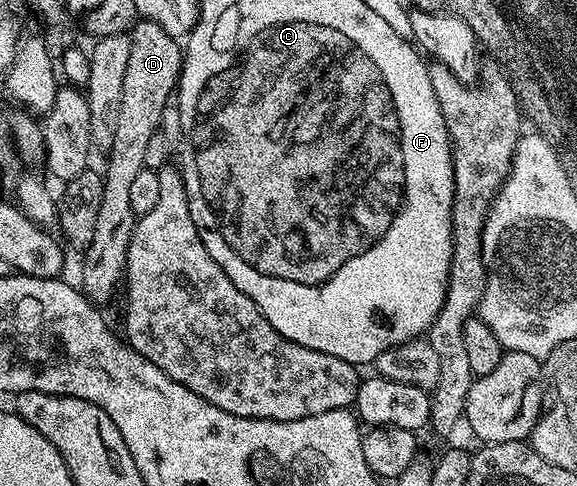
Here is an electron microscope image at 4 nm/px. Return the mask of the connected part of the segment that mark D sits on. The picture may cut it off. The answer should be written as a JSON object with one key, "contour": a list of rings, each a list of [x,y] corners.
{"contour":[[[144,21],[138,22],[136,26],[132,28],[131,31],[131,42],[129,45],[129,60],[127,61],[127,73],[125,74],[125,80],[123,81],[123,93],[121,94],[119,100],[119,106],[115,112],[115,118],[117,118],[117,124],[113,127],[113,144],[109,147],[109,160],[105,163],[105,171],[103,170],[103,178],[105,184],[103,185],[103,202],[99,205],[99,218],[95,221],[95,237],[93,238],[93,244],[83,252],[83,258],[85,259],[81,263],[81,283],[79,282],[80,290],[83,292],[86,299],[94,305],[102,305],[113,295],[113,289],[116,287],[117,282],[120,284],[123,279],[123,272],[125,270],[125,258],[129,252],[129,239],[133,236],[133,229],[137,225],[139,218],[138,212],[133,212],[133,186],[137,183],[137,178],[140,177],[141,171],[146,170],[145,165],[145,154],[147,153],[147,144],[151,141],[153,135],[158,134],[159,127],[157,127],[157,122],[161,119],[161,114],[165,111],[165,106],[168,105],[169,99],[171,103],[171,96],[174,94],[175,88],[178,86],[179,80],[181,78],[181,69],[183,66],[183,47],[174,36],[170,35],[160,23],[156,21],[148,21],[149,23],[144,23]]]}

